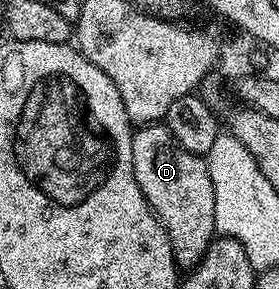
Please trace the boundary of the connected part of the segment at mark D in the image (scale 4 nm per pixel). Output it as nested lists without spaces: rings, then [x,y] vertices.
[[[164,122],[146,123],[133,132],[131,161],[135,181],[157,214],[167,237],[171,241],[173,256],[178,268],[191,269],[203,257],[215,237],[215,189],[211,181],[208,162],[193,155],[173,142],[173,135]]]

